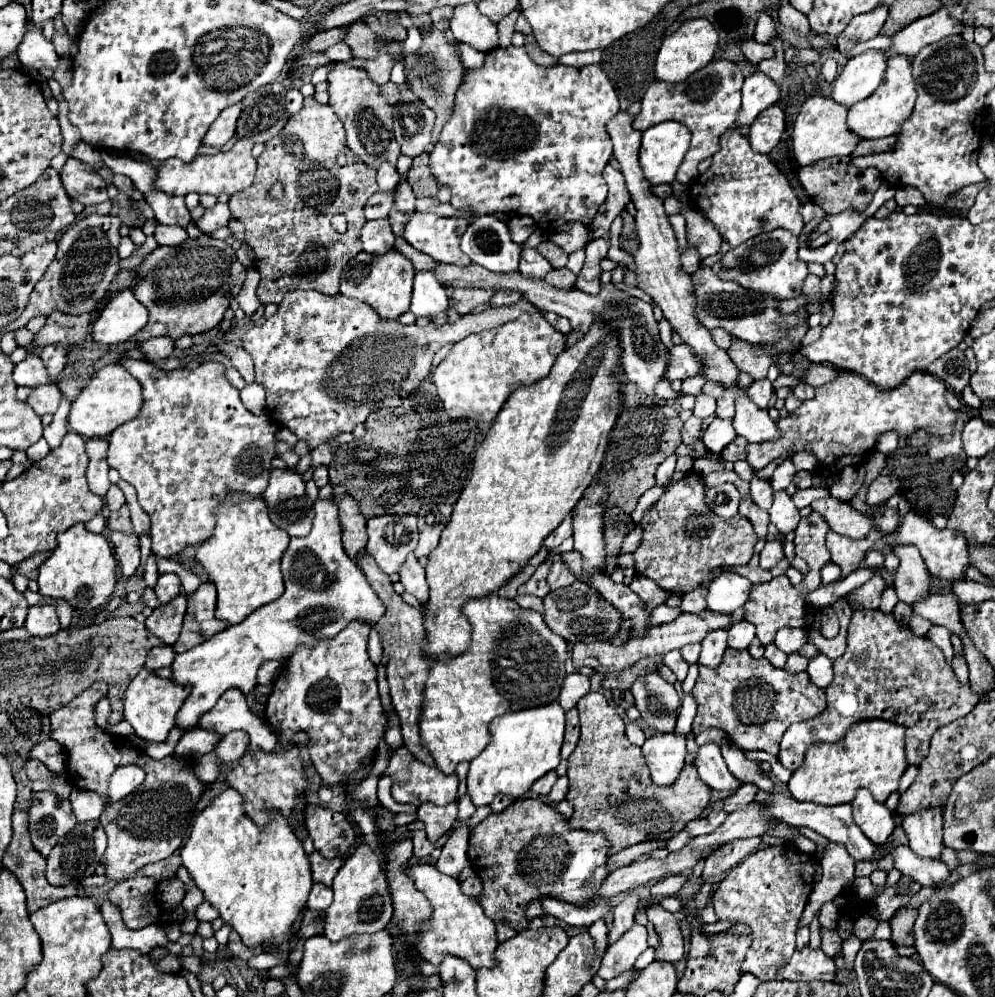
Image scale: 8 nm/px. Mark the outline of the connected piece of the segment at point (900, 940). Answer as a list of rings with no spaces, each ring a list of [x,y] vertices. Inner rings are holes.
[[[898,909],[894,913],[894,917],[890,919],[890,929],[892,929],[892,937],[890,941],[894,945],[906,945],[912,947],[914,945],[914,935],[912,935],[912,927],[916,921],[918,913],[916,909]]]

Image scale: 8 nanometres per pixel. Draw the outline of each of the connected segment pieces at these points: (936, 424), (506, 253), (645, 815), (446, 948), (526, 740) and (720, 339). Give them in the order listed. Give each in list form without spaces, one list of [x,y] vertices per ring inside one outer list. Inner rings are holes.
[[[838,371],[834,381],[816,387],[814,399],[804,401],[794,413],[776,419],[780,429],[776,441],[748,443],[746,461],[754,471],[760,471],[786,453],[810,451],[818,457],[822,467],[840,473],[846,466],[864,462],[868,451],[874,449],[876,439],[888,431],[894,431],[898,437],[910,437],[924,429],[928,435],[948,441],[954,433],[956,411],[948,407],[946,391],[946,385],[926,371],[912,373],[894,389],[880,389],[862,375]]]
[[[484,215],[476,221],[472,221],[466,229],[466,233],[462,235],[462,251],[472,259],[472,263],[478,263],[494,273],[512,273],[512,271],[518,271],[518,259],[520,259],[520,251],[522,247],[538,247],[544,239],[548,239],[548,235],[540,229],[536,229],[530,239],[524,243],[524,245],[518,245],[512,241],[510,237],[510,231],[508,231],[508,225],[500,219],[496,219],[494,215]]]
[[[602,693],[584,695],[576,709],[580,713],[582,733],[574,753],[568,757],[570,791],[566,799],[574,807],[574,815],[568,819],[570,827],[604,831],[608,839],[612,839],[610,853],[618,853],[620,849],[642,841],[670,839],[680,833],[686,823],[702,815],[712,795],[710,787],[700,781],[694,765],[686,765],[672,787],[658,787],[650,779],[650,769],[640,747],[626,739],[622,717],[608,705]],[[610,795],[624,795],[626,801],[610,803]]]
[[[420,863],[420,865],[412,865],[408,871],[416,883],[416,889],[428,897],[434,909],[432,921],[424,925],[424,931],[420,933],[420,939],[416,943],[420,957],[432,965],[440,965],[444,955],[454,955],[466,959],[474,969],[496,967],[496,957],[494,957],[494,951],[498,947],[496,927],[492,919],[484,915],[480,903],[464,895],[460,891],[460,883],[448,875],[440,875],[440,871],[436,871],[434,865]]]
[[[550,703],[544,707],[536,707],[536,709],[504,713],[492,721],[490,735],[492,739],[488,747],[470,761],[470,771],[468,771],[468,795],[476,807],[490,805],[496,795],[510,795],[516,799],[522,793],[526,793],[534,781],[538,781],[548,771],[558,767],[560,747],[564,739],[564,709],[560,707],[560,703]]]
[[[712,329],[712,331],[710,331],[710,335],[712,335],[714,343],[716,343],[718,347],[722,347],[722,349],[728,349],[728,347],[730,347],[730,343],[732,343],[730,335],[728,335],[724,329]]]

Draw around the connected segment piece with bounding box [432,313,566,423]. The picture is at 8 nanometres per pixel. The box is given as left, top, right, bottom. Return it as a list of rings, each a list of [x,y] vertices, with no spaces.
[[[542,313],[522,315],[496,329],[474,333],[452,347],[452,353],[432,373],[438,397],[452,419],[494,421],[502,405],[522,385],[544,379],[556,357],[566,349],[566,337],[558,333]]]

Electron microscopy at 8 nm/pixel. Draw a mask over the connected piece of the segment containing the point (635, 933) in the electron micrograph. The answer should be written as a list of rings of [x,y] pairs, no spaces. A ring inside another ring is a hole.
[[[634,923],[634,927],[630,931],[626,931],[622,935],[620,941],[616,941],[616,945],[610,945],[608,951],[604,953],[602,959],[602,967],[598,971],[598,975],[606,981],[606,979],[614,979],[620,973],[628,971],[634,967],[638,955],[648,949],[648,941],[646,941],[648,933],[646,927]]]

